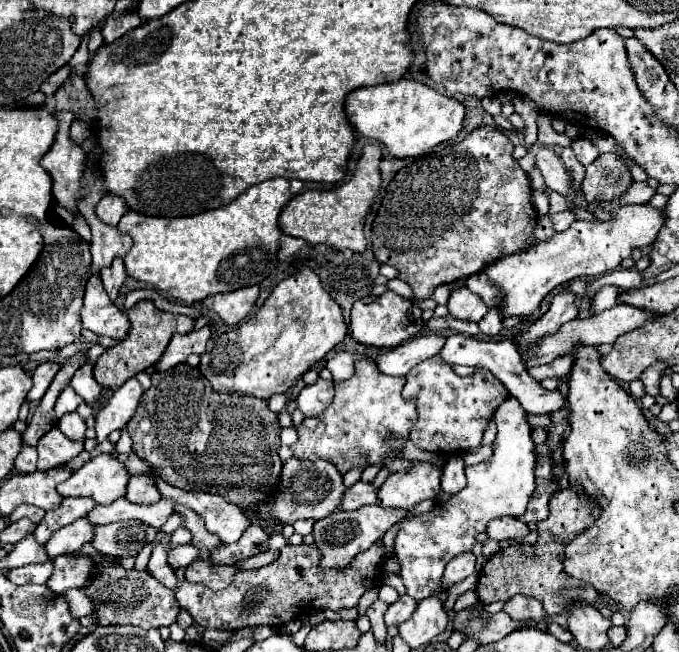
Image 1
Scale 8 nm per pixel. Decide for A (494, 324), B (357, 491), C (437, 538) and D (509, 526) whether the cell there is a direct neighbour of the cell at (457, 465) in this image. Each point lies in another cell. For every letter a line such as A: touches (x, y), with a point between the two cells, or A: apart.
A: apart
B: apart
C: touches (465, 484)
D: apart

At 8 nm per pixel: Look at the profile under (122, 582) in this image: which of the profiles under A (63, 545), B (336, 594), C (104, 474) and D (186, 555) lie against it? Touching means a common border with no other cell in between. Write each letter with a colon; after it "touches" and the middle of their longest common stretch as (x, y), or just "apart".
A: touches (80, 547)
B: touches (166, 586)
C: apart
D: apart

